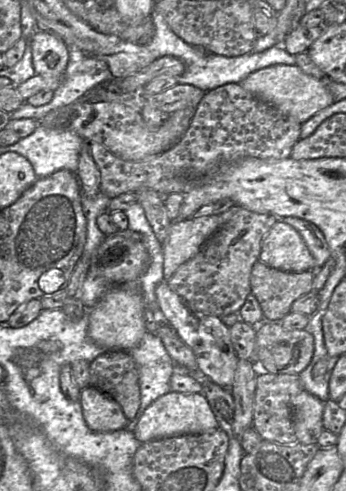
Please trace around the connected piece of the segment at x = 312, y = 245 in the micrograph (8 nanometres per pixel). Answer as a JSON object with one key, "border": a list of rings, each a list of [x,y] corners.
{"border":[[[287,216],[279,220],[298,231],[313,256],[317,268],[322,267],[330,257],[330,250],[321,230],[315,224],[298,217]]]}

